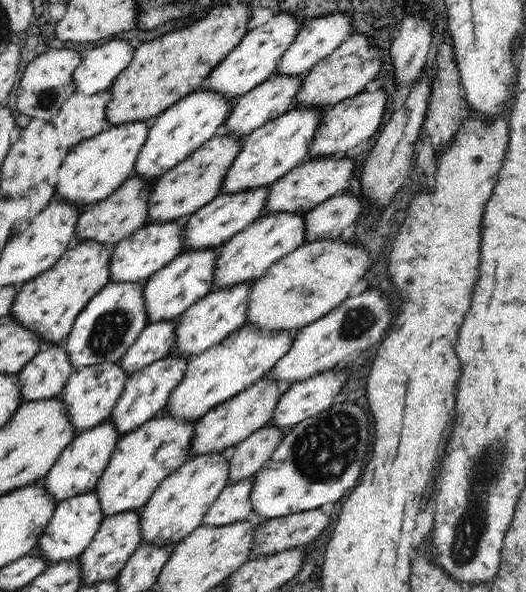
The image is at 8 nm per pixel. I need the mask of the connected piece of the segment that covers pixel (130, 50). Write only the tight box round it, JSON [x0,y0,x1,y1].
[73,37,136,95]

